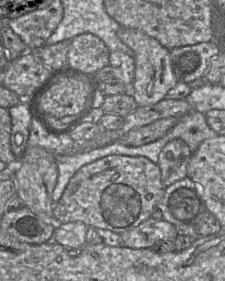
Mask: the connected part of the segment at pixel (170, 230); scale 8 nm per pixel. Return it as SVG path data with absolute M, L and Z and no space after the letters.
M151 217L121 236L123 247L144 249L151 248L158 241L175 241L178 233L176 226L170 222Z

